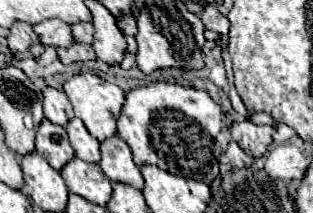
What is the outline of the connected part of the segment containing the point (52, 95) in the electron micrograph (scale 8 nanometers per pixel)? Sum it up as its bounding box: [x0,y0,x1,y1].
[43,88,73,126]

